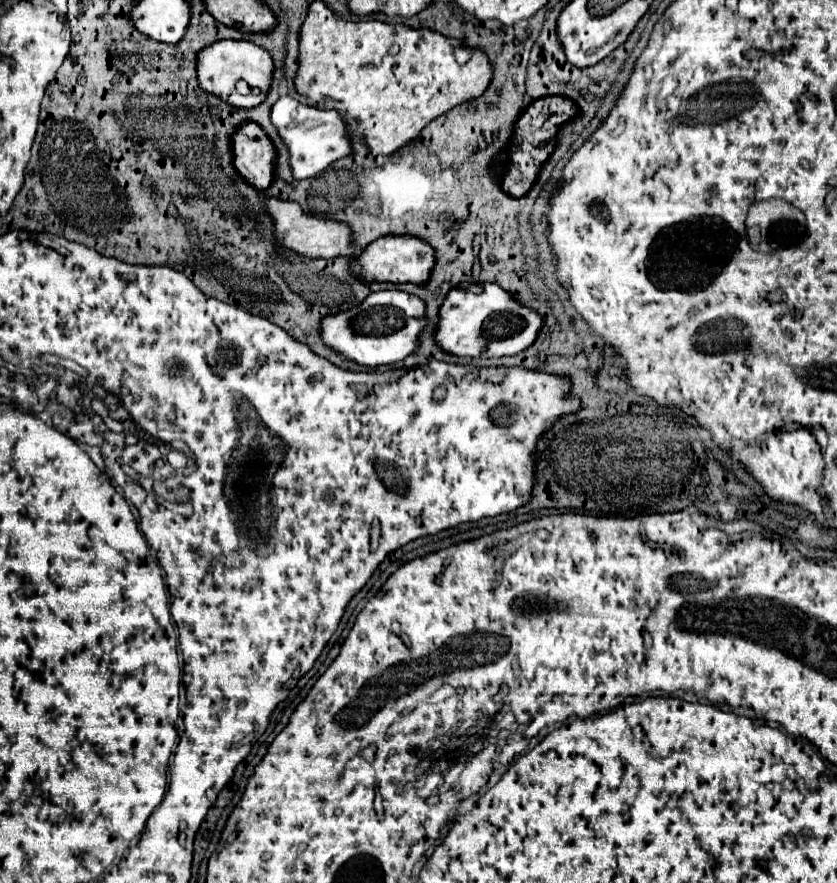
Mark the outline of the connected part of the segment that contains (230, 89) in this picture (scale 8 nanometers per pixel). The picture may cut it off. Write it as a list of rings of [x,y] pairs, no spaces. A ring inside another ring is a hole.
[[[220,40],[208,48],[204,48],[198,54],[198,82],[200,88],[216,94],[218,98],[226,100],[232,106],[238,108],[254,108],[260,106],[266,100],[266,94],[270,90],[272,84],[272,72],[274,72],[274,62],[268,50],[252,44],[252,42],[244,42],[244,40]],[[244,80],[248,86],[258,88],[262,94],[238,94],[236,90],[236,82]]]

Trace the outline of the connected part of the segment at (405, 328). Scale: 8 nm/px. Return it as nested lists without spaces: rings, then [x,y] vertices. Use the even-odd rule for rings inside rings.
[[[380,290],[372,292],[362,304],[336,316],[322,320],[322,340],[338,350],[342,356],[364,364],[382,366],[394,364],[410,356],[418,348],[418,336],[426,326],[426,302],[422,298],[406,294],[402,290]]]

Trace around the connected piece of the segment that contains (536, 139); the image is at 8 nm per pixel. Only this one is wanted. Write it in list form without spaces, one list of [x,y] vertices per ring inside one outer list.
[[[546,96],[546,98],[540,98],[540,100],[534,100],[526,112],[518,118],[516,126],[514,126],[514,136],[512,136],[512,144],[510,144],[510,150],[508,150],[508,166],[504,168],[504,174],[502,174],[502,190],[514,198],[522,198],[528,194],[528,190],[532,188],[532,184],[536,182],[538,178],[538,160],[540,160],[540,170],[544,166],[544,162],[550,158],[550,154],[556,150],[558,146],[558,132],[560,128],[578,116],[578,106],[574,102],[570,102],[568,98],[564,96]]]

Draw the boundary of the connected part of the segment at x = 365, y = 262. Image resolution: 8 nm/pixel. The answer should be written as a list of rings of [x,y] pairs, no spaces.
[[[384,236],[378,238],[376,242],[372,242],[358,260],[352,260],[352,272],[366,284],[370,282],[390,282],[390,284],[422,284],[430,278],[430,270],[434,270],[434,262],[436,262],[436,254],[434,248],[428,242],[422,242],[422,238],[414,238],[414,236]]]

